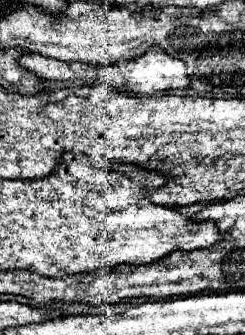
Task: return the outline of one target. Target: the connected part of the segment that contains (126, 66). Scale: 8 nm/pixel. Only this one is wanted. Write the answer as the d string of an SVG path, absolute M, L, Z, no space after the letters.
M154 47L150 51L146 51L144 55L130 59L126 63L122 63L122 79L118 83L124 85L126 91L134 93L134 95L152 95L156 91L170 91L170 89L184 89L188 87L190 79L186 75L186 63L180 59L170 57L166 51Z

